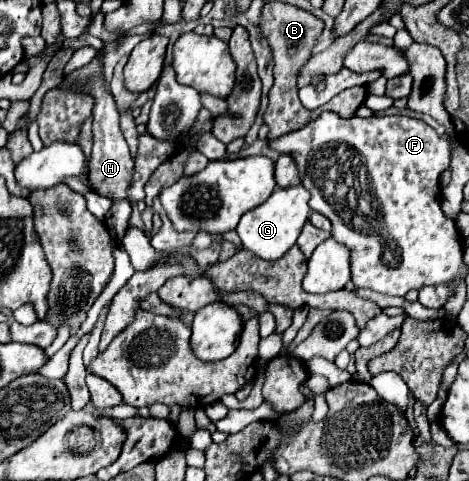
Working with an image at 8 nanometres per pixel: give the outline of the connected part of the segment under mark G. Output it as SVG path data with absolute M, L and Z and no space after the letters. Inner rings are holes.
M301 184L289 188L275 188L275 192L269 196L267 202L241 216L235 230L243 242L243 248L263 260L279 260L297 242L301 228L311 216L311 208L307 202L309 192Z

